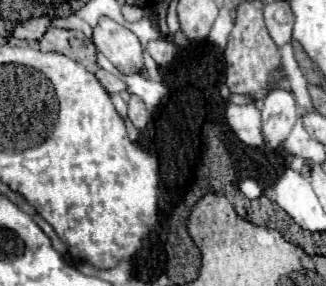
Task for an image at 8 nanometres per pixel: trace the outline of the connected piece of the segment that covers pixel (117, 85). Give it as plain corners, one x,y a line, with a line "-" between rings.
98,70
98,72
96,72
96,78
100,80
100,84
102,84
110,94
114,94
114,92
124,92
124,88
126,88
120,78
116,78
114,74
110,74
110,72
106,72
106,70

